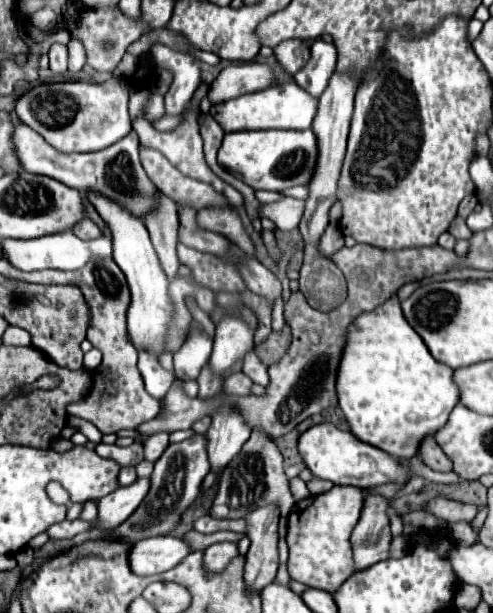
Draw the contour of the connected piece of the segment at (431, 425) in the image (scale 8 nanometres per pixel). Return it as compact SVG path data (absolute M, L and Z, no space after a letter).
M393 296L379 310L361 314L361 318L349 326L349 342L345 344L345 356L337 376L337 396L349 430L361 442L377 446L395 458L409 460L415 456L419 458L419 448L425 436L435 434L445 426L451 410L459 402L459 386L453 378L453 368L431 358L425 342L403 318L401 306Z

